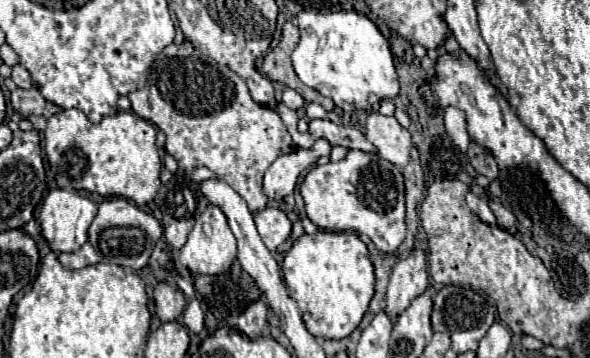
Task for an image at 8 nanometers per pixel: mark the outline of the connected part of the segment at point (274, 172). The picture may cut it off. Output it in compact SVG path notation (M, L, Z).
M317 139L309 149L297 149L277 159L265 173L265 193L273 201L281 201L285 195L291 195L295 191L299 175L319 157L329 157L331 147L333 145L327 139Z

